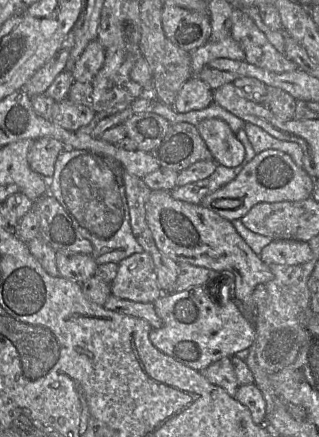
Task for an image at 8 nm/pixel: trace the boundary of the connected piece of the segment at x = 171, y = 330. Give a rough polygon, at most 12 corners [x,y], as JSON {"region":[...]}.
{"region":[[213,285],[163,293],[161,352],[199,372],[249,349],[254,324]]}

